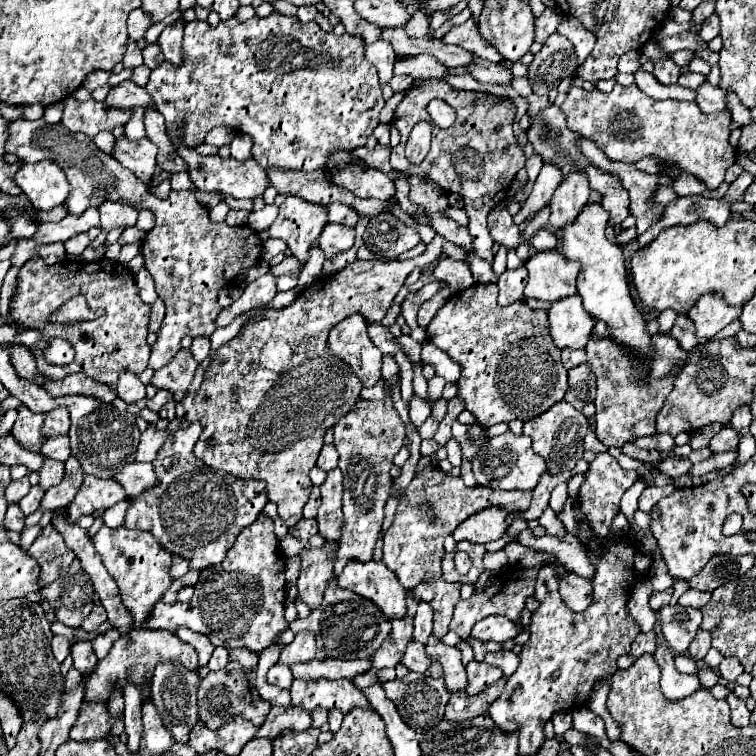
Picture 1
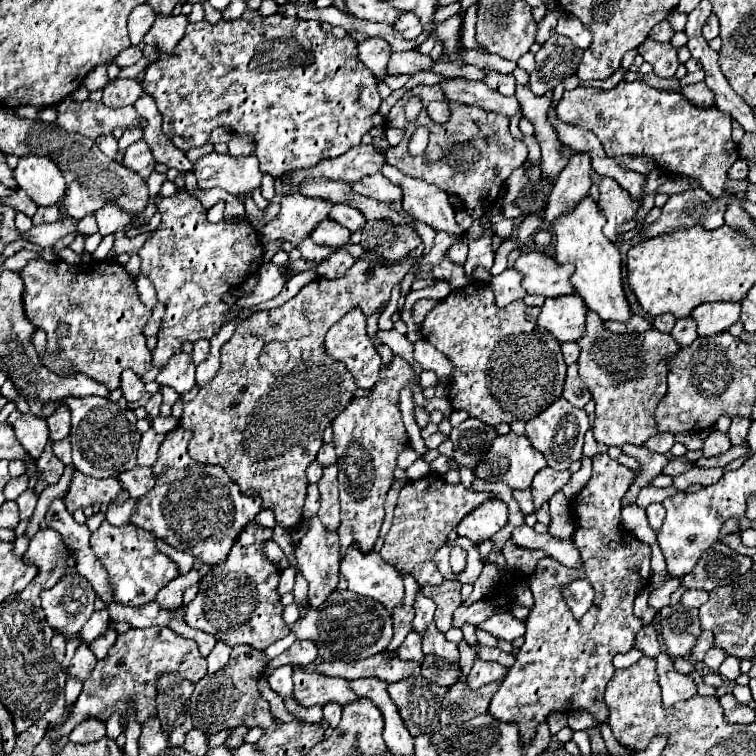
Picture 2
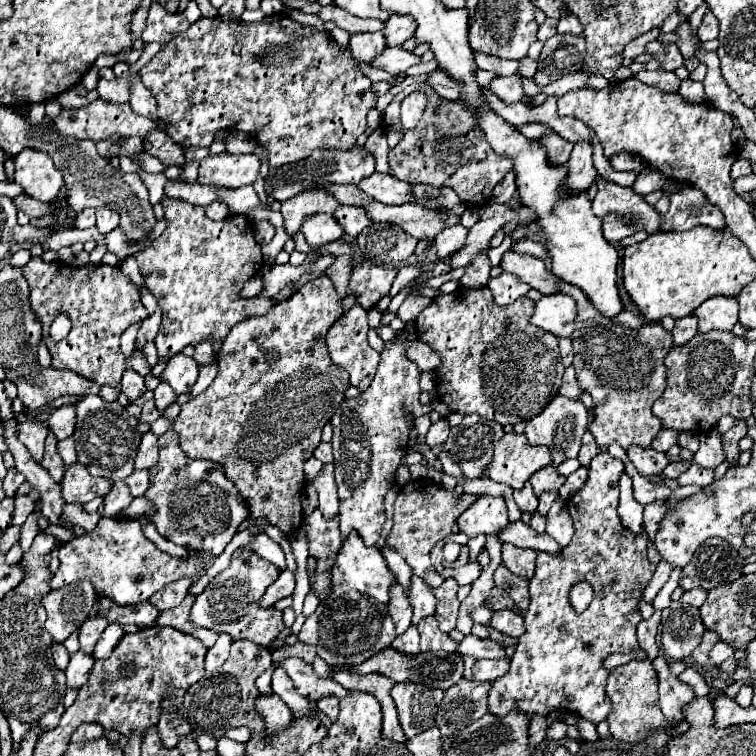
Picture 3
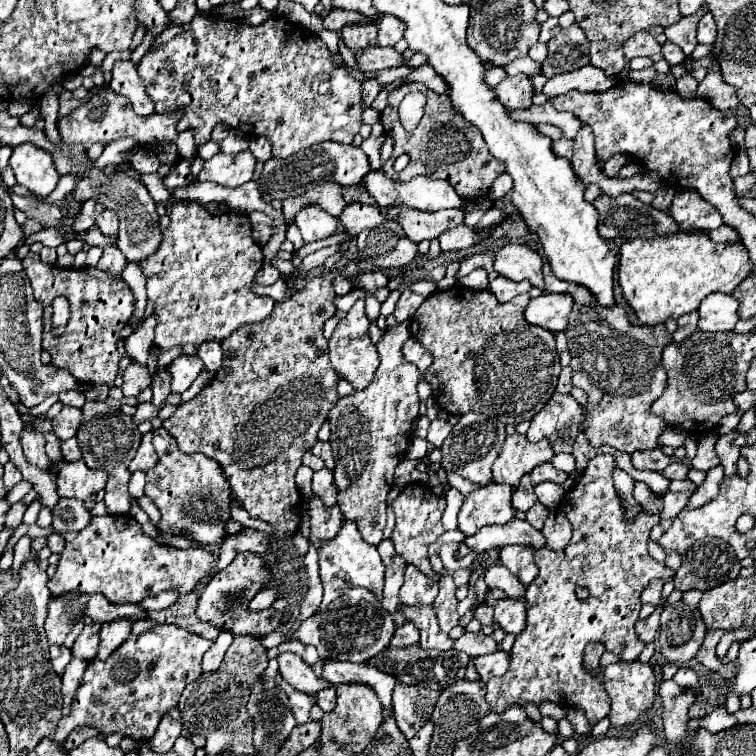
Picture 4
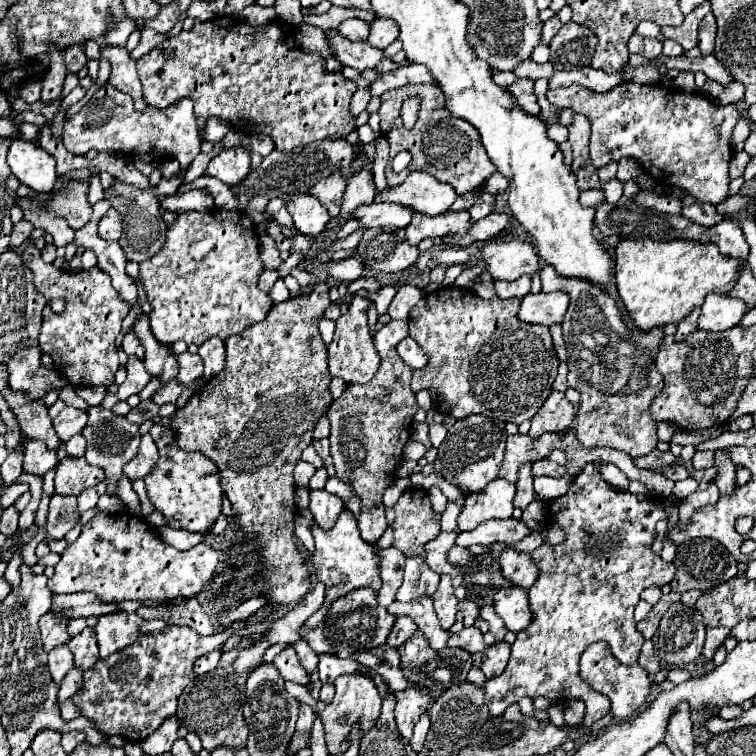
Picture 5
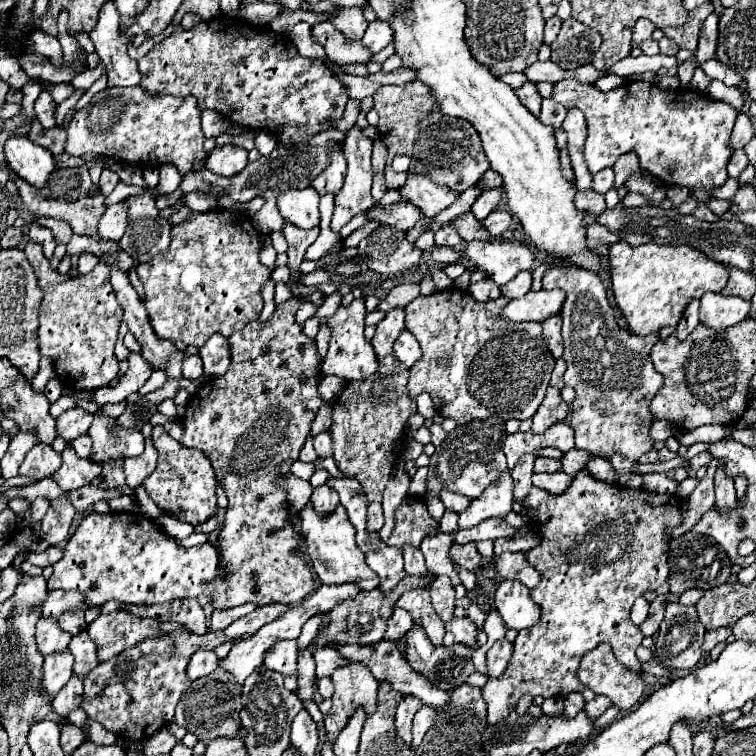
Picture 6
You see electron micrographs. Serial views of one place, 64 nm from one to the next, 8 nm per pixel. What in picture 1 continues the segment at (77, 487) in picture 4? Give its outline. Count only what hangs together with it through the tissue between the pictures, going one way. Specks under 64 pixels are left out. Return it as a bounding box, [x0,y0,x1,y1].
[68,476,126,522]

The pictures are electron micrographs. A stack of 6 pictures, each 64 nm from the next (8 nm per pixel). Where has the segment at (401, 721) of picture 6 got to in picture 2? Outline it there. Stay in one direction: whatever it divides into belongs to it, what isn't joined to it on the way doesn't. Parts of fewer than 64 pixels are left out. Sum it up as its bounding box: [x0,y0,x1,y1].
[388,678,448,736]

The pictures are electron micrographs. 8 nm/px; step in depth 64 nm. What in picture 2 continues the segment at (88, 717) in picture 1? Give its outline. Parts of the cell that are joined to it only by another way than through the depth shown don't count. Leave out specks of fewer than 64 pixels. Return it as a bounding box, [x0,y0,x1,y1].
[70,720,106,744]

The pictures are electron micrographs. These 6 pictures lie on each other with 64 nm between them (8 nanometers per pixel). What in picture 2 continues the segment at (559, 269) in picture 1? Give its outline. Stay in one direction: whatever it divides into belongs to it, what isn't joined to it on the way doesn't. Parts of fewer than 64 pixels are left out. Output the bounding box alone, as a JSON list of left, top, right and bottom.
[514,250,572,298]

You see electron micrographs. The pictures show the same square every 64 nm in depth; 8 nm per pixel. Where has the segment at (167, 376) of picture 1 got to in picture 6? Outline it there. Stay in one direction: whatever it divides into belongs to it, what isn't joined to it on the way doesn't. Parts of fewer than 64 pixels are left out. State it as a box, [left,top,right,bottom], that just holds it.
[182,356,203,380]

